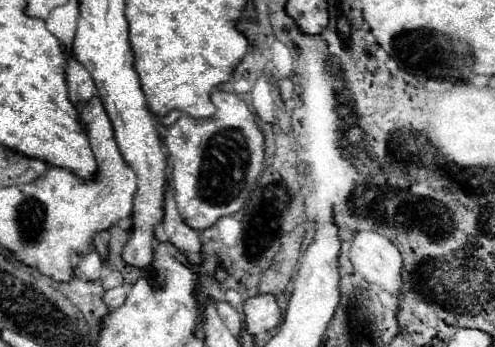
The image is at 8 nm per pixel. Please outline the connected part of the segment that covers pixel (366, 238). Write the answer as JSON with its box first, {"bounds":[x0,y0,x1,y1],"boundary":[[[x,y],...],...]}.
{"bounds":[349,231,403,293],"boundary":[[[357,231],[351,239],[349,261],[363,279],[377,283],[389,293],[399,291],[403,261],[387,237],[375,231]]]}

